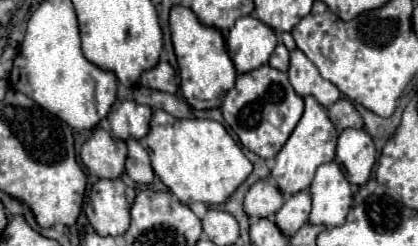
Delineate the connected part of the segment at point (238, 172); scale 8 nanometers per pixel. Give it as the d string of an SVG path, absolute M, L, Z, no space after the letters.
M155 110L149 126L149 132L139 138L139 144L147 148L155 174L183 204L223 204L253 170L253 164L225 130L225 126L215 120L175 118L165 110Z

